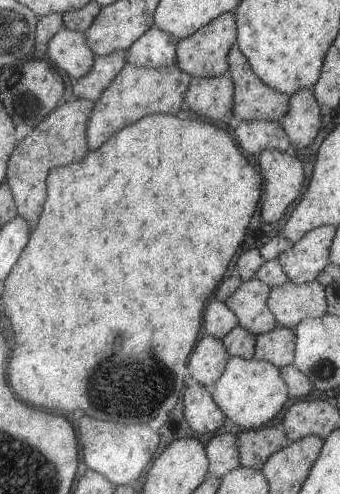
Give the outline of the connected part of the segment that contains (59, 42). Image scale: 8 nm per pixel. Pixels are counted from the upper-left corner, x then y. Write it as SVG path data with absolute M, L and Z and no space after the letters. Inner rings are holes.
M65 27L50 40L48 46L47 54L50 59L58 69L65 71L74 81L92 71L97 56L90 47L85 32Z

